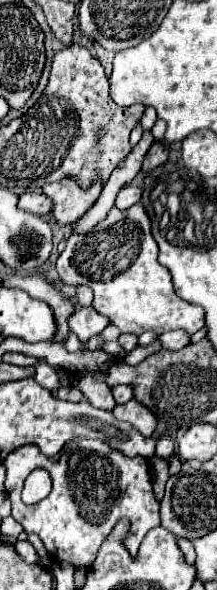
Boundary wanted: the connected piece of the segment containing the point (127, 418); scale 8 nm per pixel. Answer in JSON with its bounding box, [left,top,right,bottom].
[112,400,158,436]

